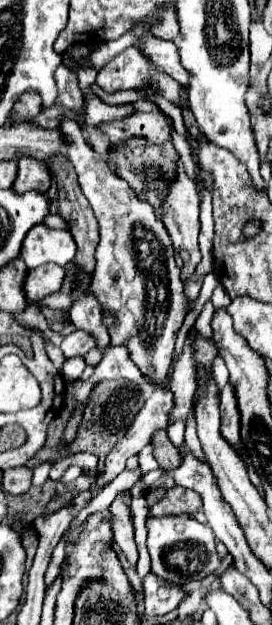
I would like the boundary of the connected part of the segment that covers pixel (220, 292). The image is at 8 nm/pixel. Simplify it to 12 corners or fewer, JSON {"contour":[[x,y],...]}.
{"contour":[[219,284],[211,297],[215,309],[227,308],[231,299]]}

